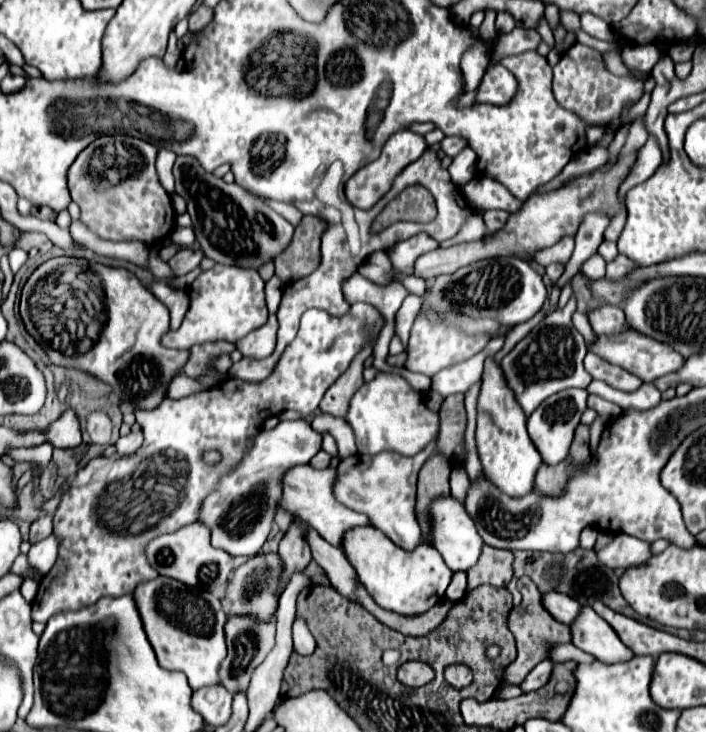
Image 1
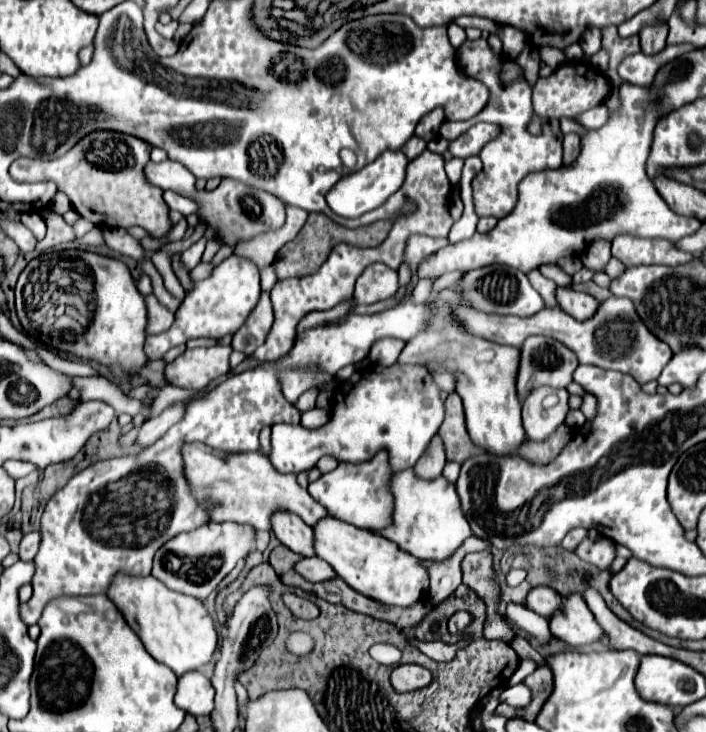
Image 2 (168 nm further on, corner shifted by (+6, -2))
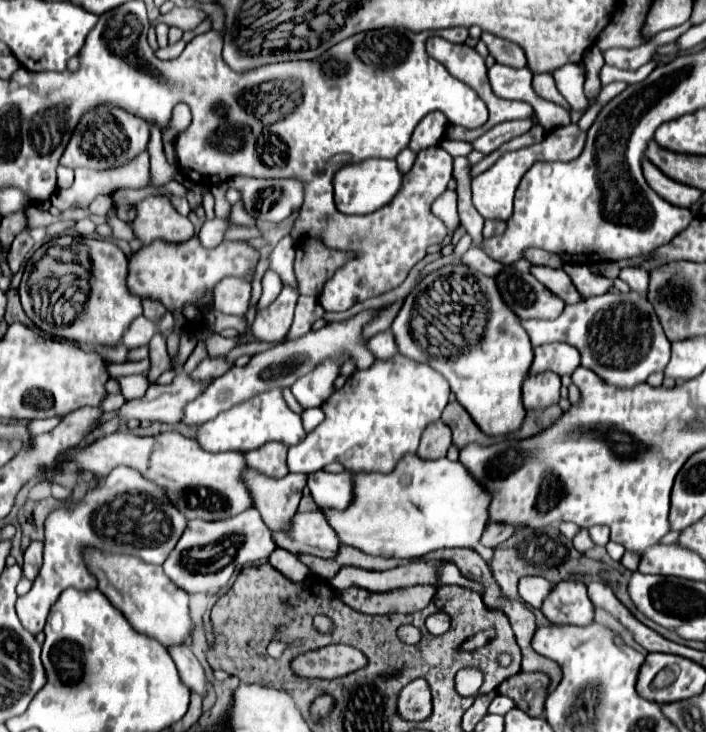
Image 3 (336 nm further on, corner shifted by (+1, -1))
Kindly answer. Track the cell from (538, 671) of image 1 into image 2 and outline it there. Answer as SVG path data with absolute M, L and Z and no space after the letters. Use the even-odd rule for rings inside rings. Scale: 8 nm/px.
M518 683L518 685L512 685L512 687L504 689L500 697L504 697L504 703L508 703L512 707L518 707L518 709L524 707L524 705L530 705L530 701L532 701L532 693L524 683Z

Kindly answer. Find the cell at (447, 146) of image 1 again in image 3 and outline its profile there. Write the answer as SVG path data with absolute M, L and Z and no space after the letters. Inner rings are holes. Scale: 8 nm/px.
M531 118L529 120L511 120L511 122L501 122L497 126L493 126L491 130L487 130L483 136L479 136L477 140L471 142L473 150L481 152L481 154L491 154L493 150L497 150L501 144L509 142L515 136L525 134L529 128L533 126Z

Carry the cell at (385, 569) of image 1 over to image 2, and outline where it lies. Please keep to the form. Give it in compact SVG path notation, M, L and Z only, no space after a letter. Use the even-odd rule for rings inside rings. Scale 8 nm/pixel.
M324 517L320 525L312 527L312 531L316 557L330 563L336 575L362 595L382 601L386 605L408 607L420 601L428 591L428 573L420 565L420 559L400 551L392 541L334 517Z

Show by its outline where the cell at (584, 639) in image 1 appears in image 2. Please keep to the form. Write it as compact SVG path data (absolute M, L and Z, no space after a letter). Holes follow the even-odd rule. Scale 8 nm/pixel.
M580 593L564 597L564 605L548 619L548 623L550 633L572 647L598 641L602 635L602 627L592 617L592 611L586 607L586 601Z

